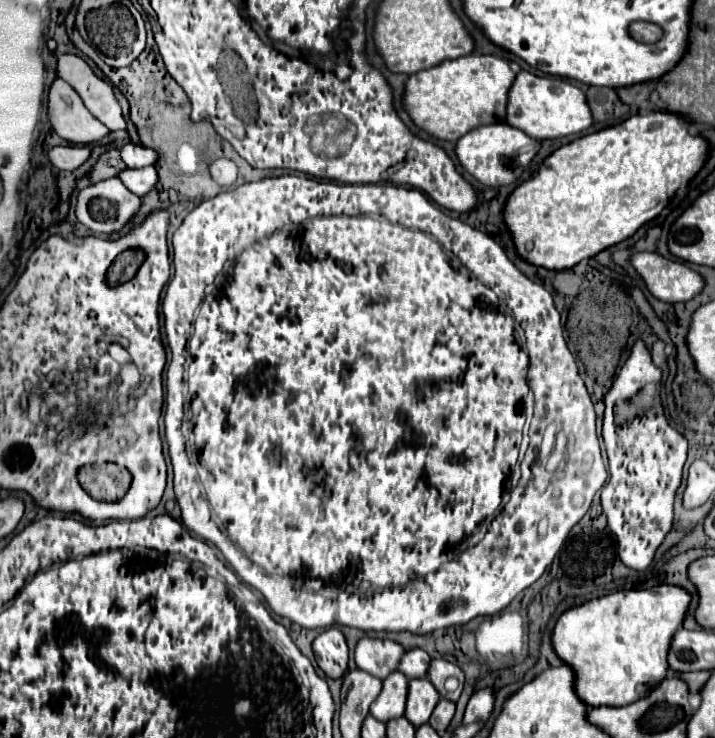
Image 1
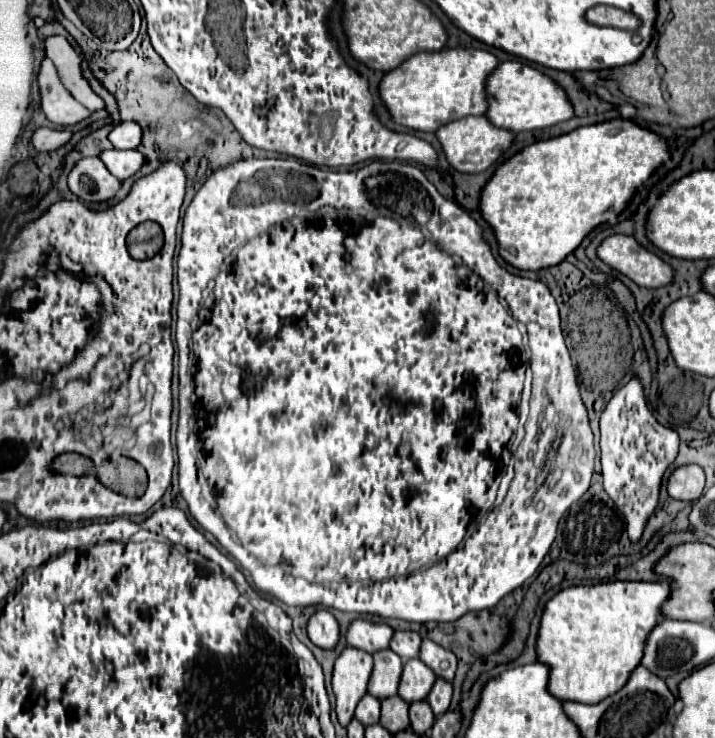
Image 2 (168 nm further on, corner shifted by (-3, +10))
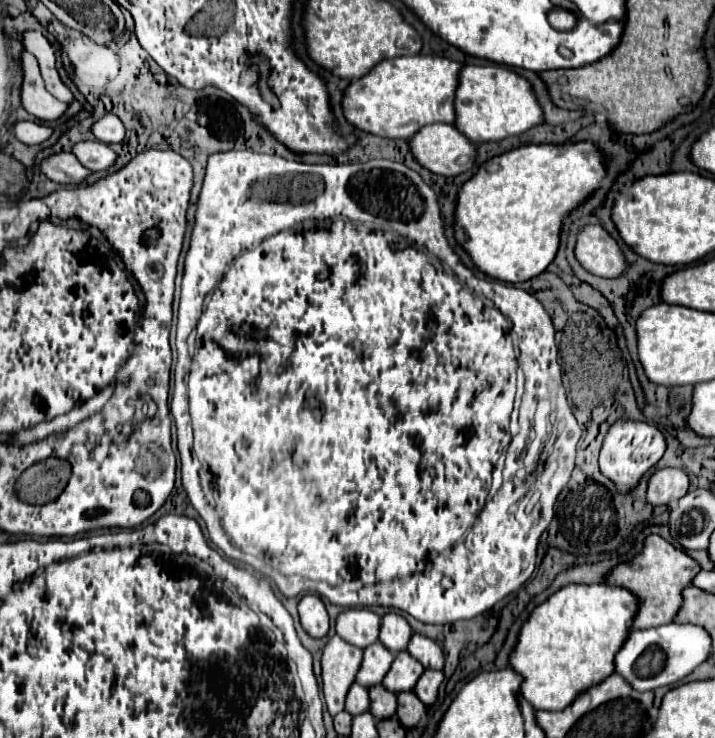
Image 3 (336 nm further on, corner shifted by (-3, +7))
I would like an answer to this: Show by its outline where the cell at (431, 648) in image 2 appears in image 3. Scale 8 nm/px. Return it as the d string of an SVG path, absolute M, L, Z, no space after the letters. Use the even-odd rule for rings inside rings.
M413 633L411 641L407 645L407 651L425 665L425 669L443 669L445 663L445 655L439 649L437 643L433 643L429 637Z

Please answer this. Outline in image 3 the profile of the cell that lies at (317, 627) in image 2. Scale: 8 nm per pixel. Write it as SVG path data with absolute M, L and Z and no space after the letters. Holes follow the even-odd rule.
M303 595L299 601L299 617L303 629L311 637L325 637L329 631L329 615L325 611L323 601L317 595Z

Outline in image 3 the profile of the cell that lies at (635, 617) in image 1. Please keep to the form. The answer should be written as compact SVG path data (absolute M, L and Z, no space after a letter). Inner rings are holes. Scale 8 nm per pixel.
M565 585L555 591L545 603L537 605L527 621L523 623L517 645L509 655L509 667L515 669L523 677L523 697L531 701L533 709L541 711L559 711L571 705L577 695L585 689L601 683L607 675L613 673L613 657L621 649L623 641L627 639L631 619L637 613L637 599L627 591L613 585Z

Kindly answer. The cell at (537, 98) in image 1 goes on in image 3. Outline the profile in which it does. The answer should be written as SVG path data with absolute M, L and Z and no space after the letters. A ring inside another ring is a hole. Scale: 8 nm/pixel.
M465 65L459 71L459 89L455 89L455 127L467 135L471 143L501 141L519 135L543 123L543 113L535 101L527 79L501 65Z

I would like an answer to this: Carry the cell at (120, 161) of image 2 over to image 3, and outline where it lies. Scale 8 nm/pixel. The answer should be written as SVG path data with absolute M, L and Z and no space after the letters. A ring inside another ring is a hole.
M79 141L71 147L71 153L79 159L83 167L91 171L105 171L117 159L117 155L101 141Z

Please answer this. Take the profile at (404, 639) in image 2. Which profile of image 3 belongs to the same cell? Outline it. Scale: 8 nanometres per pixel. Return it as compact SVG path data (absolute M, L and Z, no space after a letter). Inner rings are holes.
M387 613L381 619L381 631L379 631L379 641L391 651L399 653L407 649L407 641L411 639L411 627L409 623L399 615L399 613Z

